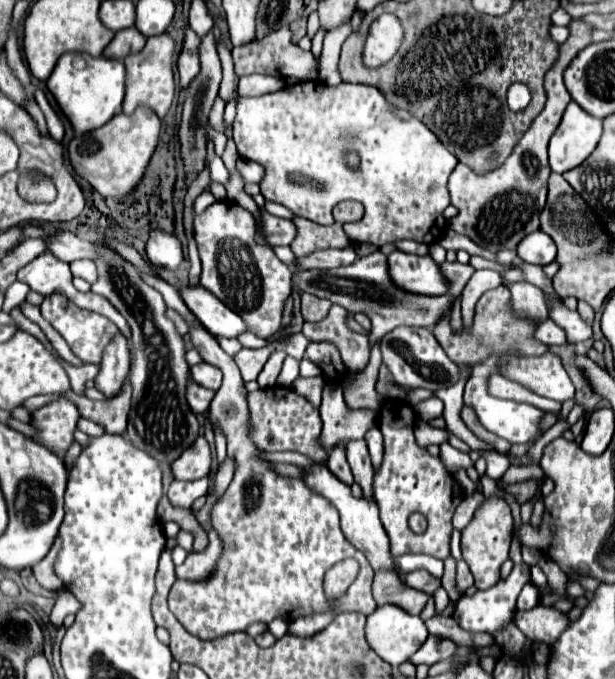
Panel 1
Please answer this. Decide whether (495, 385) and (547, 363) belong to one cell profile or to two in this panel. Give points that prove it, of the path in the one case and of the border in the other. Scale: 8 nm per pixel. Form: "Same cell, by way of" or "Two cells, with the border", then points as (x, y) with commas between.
Two cells, with the border (503, 375), (506, 378), (522, 383), (526, 388), (529, 388), (532, 392), (535, 392), (536, 394), (543, 396), (544, 398), (549, 398), (562, 403)

